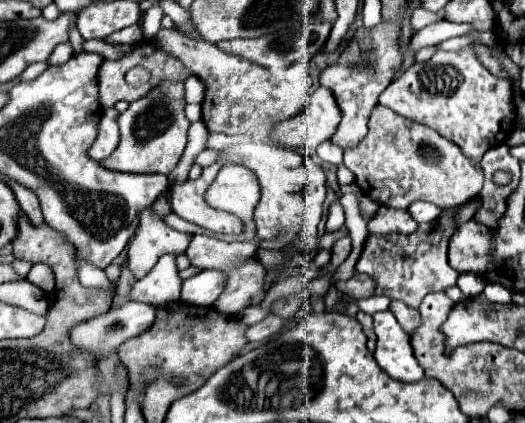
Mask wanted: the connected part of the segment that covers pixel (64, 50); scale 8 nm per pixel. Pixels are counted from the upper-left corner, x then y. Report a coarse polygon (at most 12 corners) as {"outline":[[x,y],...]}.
{"outline":[[70,42],[58,44],[52,56],[48,58],[50,64],[68,62],[72,56]]}

